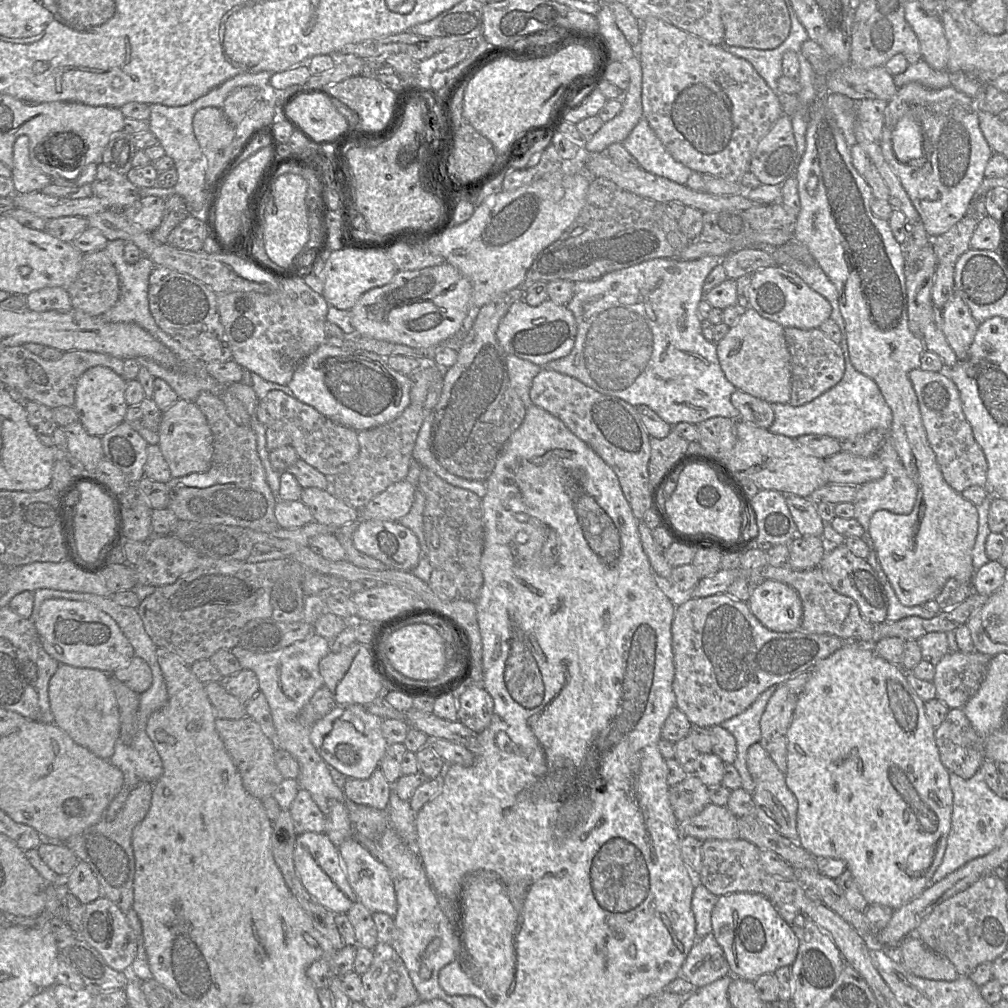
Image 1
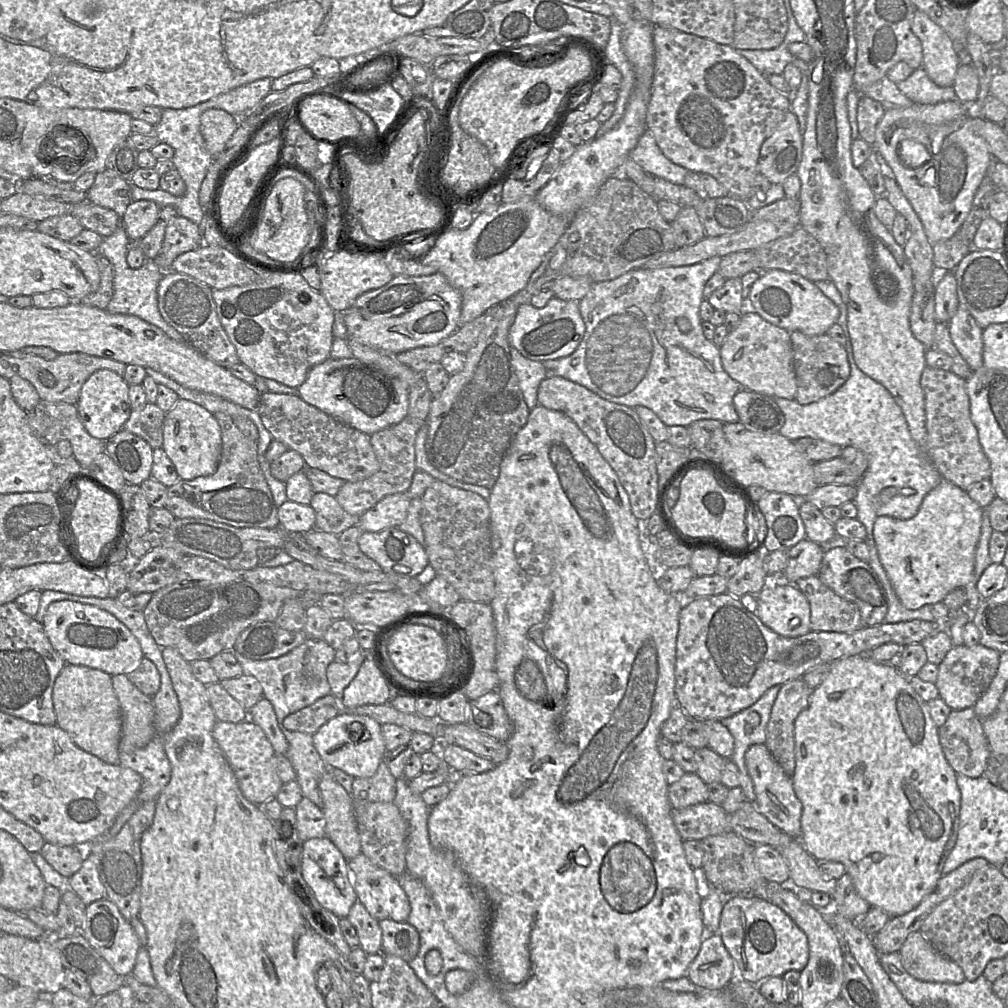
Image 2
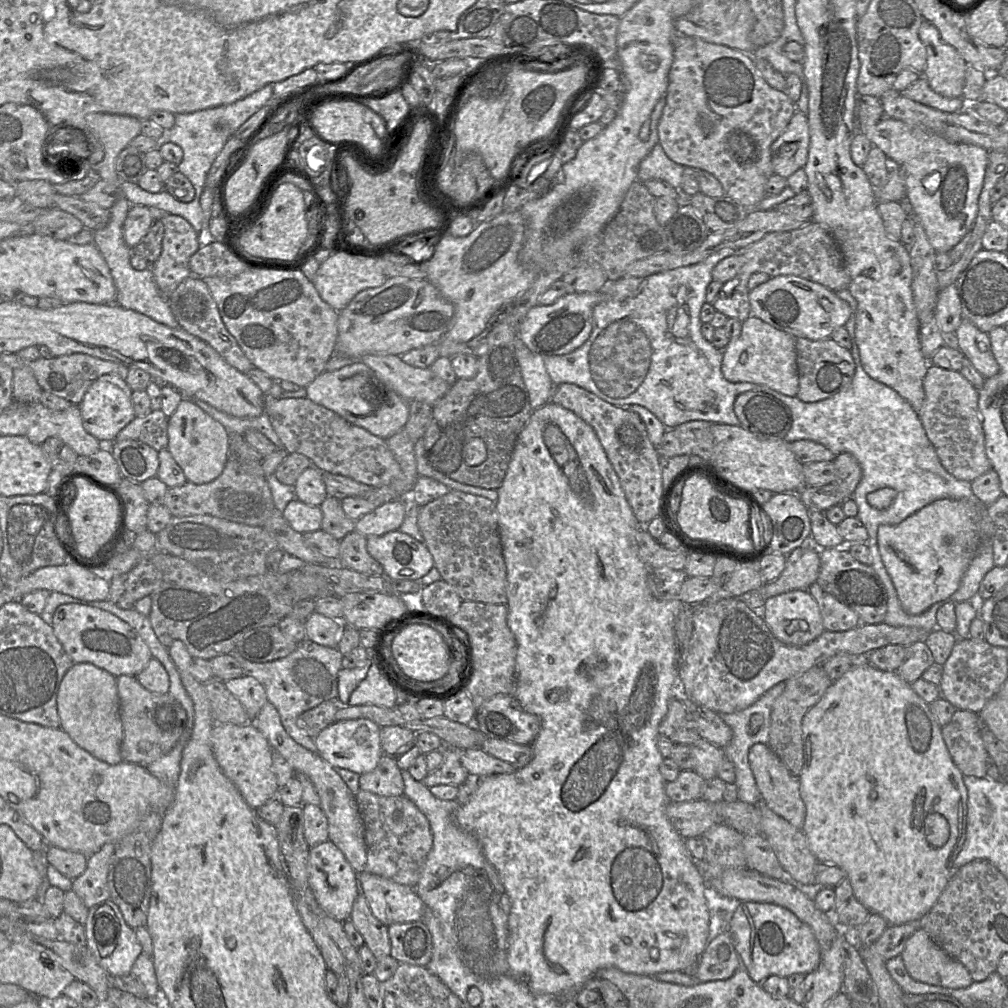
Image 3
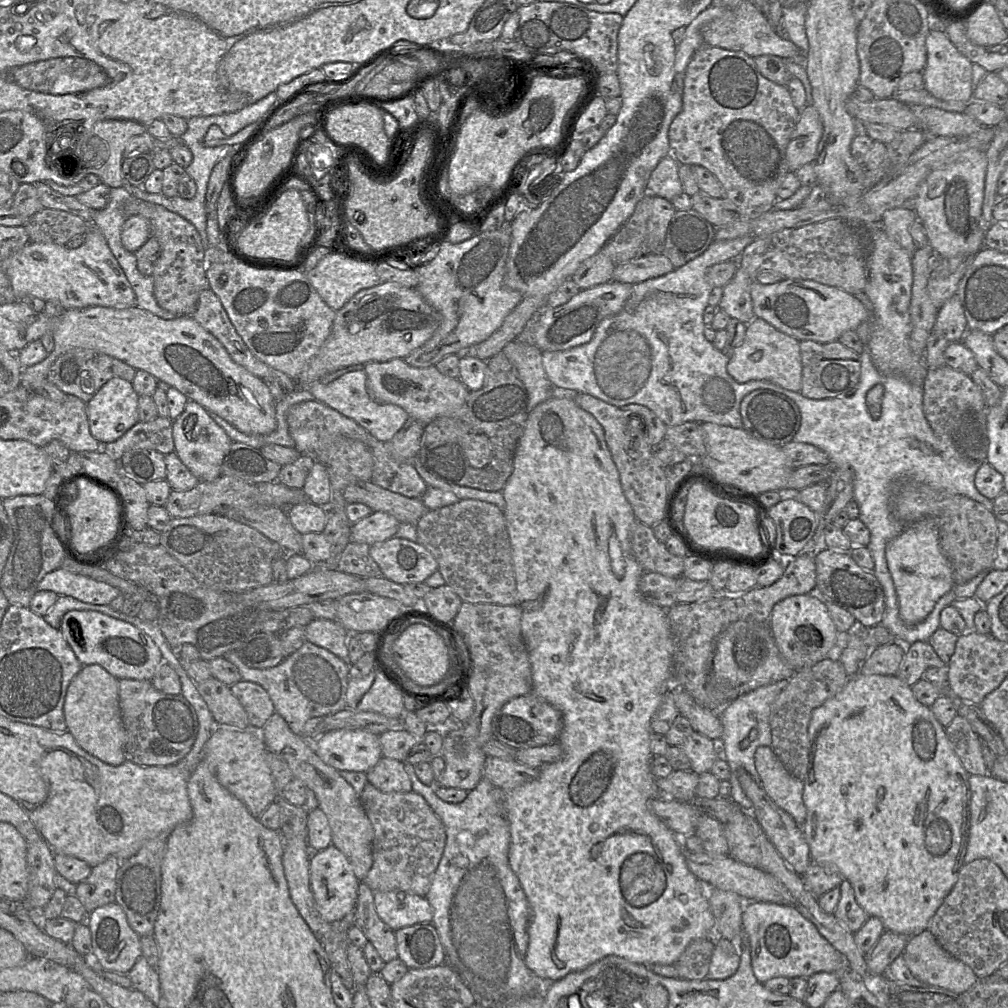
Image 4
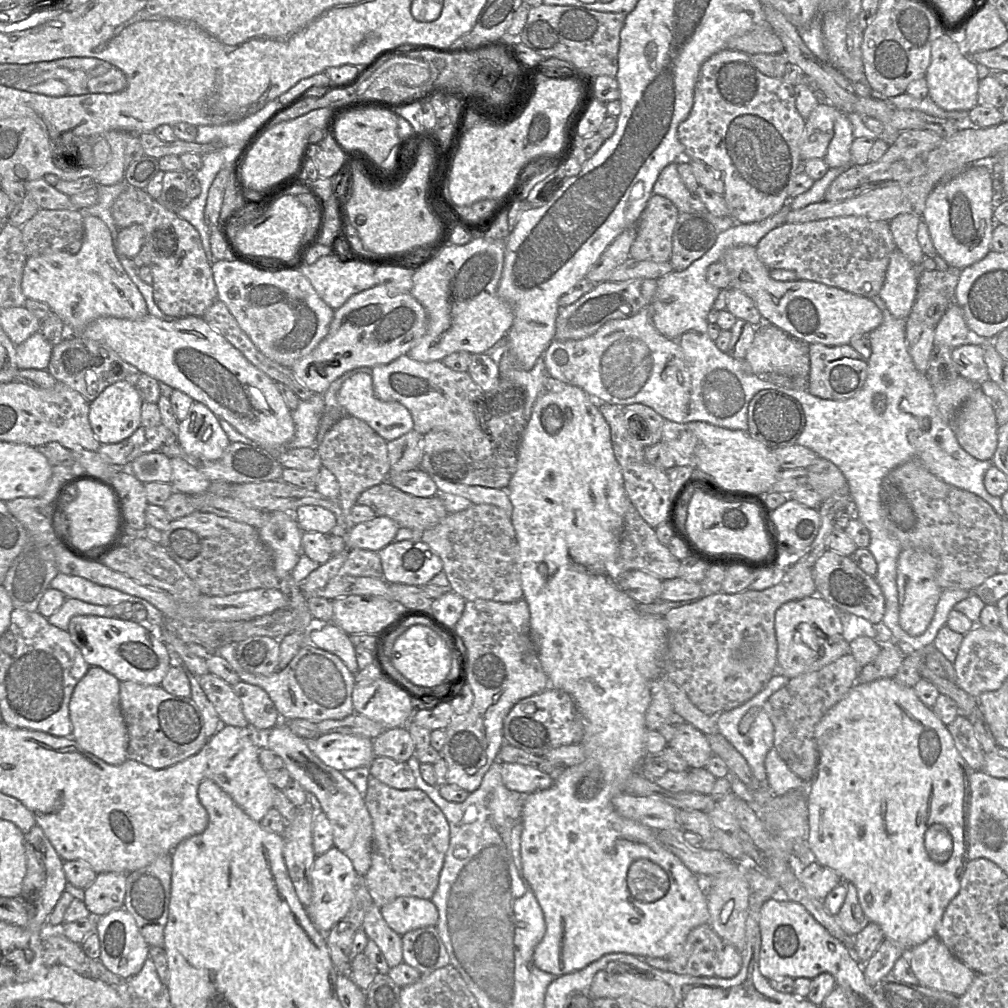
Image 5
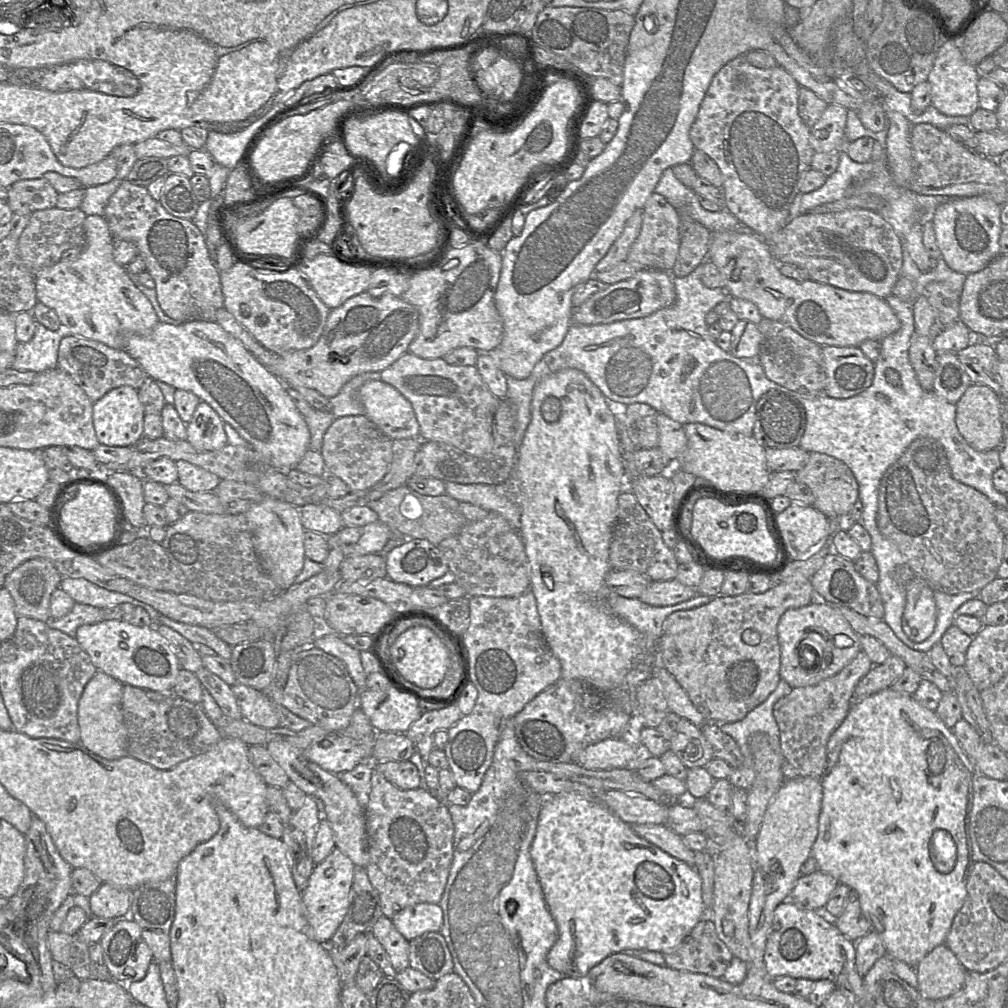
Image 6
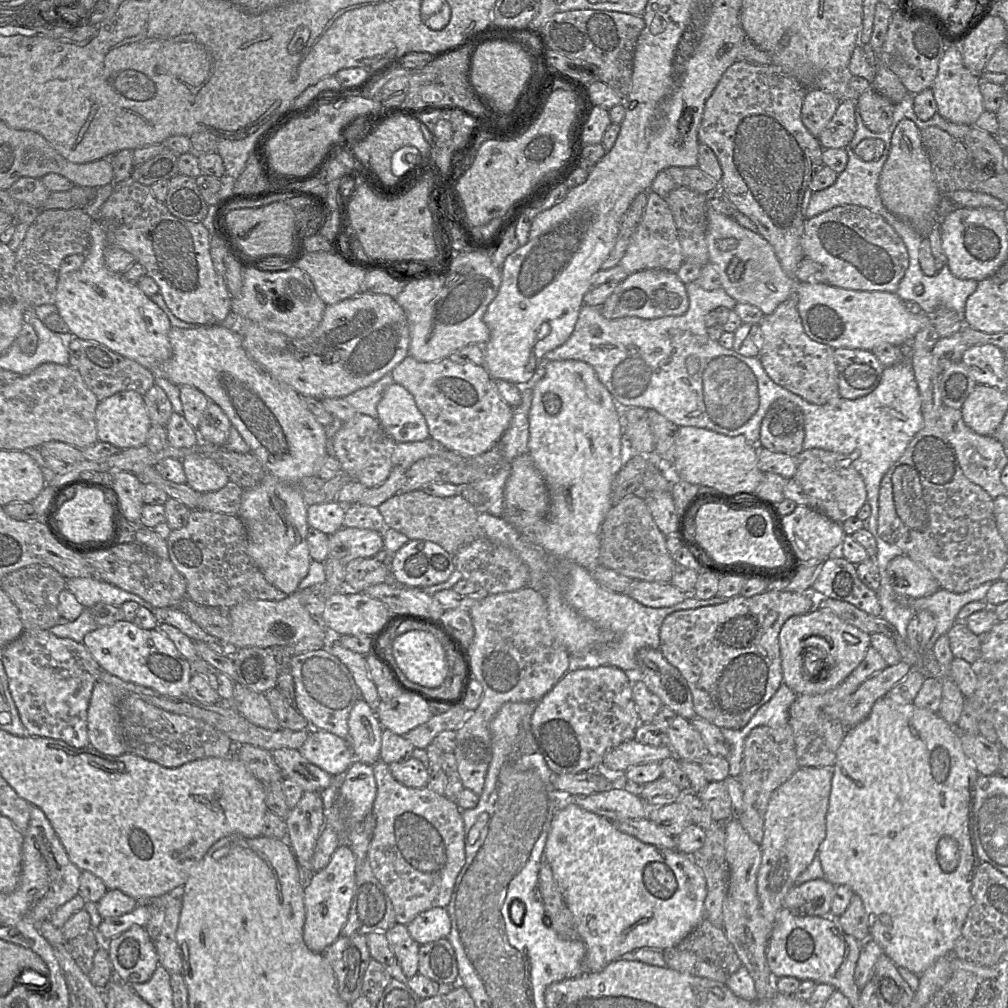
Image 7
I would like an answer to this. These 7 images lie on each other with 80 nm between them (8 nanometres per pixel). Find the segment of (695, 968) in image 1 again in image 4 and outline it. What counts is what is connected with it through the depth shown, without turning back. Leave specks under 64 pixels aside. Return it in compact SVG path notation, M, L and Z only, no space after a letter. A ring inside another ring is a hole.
M718 938L712 954L708 979L722 980L734 975L740 965L739 942Z

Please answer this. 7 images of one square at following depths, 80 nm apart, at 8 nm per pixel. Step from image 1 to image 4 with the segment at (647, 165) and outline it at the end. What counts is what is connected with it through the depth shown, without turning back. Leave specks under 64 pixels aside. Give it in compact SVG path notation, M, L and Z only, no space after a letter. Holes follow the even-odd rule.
M671 153L658 163L647 183L647 193L673 200L681 195L683 186L679 178L679 163Z

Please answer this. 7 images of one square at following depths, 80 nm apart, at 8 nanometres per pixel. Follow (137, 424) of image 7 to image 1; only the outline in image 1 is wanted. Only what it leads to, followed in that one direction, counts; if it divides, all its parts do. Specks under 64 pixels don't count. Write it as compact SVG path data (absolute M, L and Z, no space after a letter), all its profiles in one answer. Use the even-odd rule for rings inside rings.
M105 366L86 370L78 379L74 409L88 434L102 437L125 419L128 405L125 400L126 380Z

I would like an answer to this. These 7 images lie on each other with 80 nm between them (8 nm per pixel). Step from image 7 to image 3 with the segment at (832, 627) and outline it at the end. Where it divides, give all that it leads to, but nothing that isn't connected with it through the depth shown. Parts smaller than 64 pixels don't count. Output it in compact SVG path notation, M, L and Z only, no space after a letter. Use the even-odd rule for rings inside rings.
M807 590L770 597L762 617L773 635L790 646L806 645L825 631L819 606Z

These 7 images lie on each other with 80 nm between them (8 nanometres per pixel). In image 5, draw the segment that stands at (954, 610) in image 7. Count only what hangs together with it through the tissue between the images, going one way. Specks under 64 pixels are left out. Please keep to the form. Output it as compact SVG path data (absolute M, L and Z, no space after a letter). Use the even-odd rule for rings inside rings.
M943 590L939 601L936 605L936 610L933 619L931 620L926 631L920 636L910 636L903 629L901 630L904 635L910 639L922 639L918 642L934 642L938 631L946 626L948 615L954 606L975 593L974 590Z

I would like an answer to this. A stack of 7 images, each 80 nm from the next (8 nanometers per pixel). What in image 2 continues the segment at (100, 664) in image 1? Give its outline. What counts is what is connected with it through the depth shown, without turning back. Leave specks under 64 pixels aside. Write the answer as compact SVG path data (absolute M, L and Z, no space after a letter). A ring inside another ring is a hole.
M54 601L48 606L42 625L51 645L67 664L87 666L112 676L129 673L144 657L131 631L112 614L93 605Z

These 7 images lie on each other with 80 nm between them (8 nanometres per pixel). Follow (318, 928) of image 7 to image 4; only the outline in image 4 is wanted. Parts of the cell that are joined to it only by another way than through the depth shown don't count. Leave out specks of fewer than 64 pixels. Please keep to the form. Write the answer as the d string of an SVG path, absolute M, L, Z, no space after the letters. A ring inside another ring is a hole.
M331 844L323 850L312 852L309 874L316 907L326 922L339 921L354 910L360 881L346 856L335 845Z

